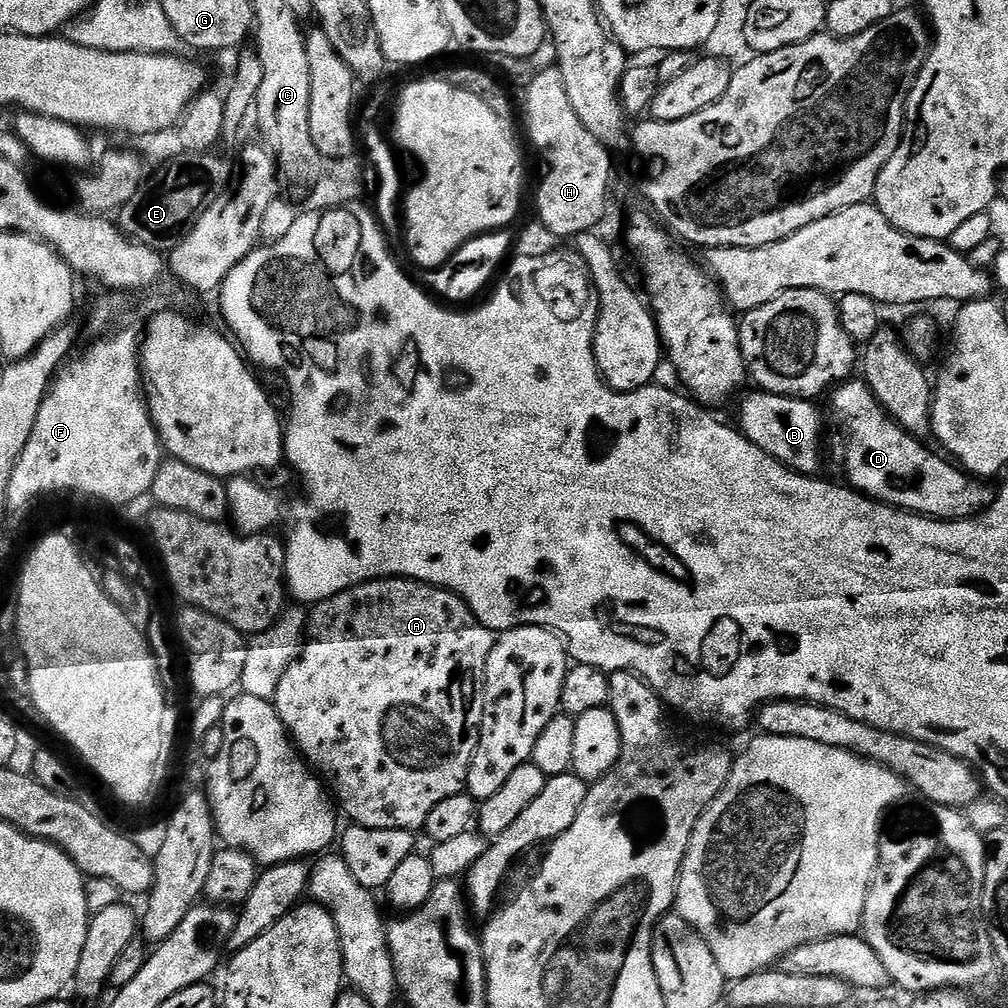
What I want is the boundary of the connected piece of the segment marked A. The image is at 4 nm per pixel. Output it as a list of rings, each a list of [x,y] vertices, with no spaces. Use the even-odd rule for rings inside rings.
[[[385,578],[367,580],[365,584],[348,588],[328,600],[321,600],[307,613],[306,636],[306,643],[300,649],[300,657],[288,667],[286,674],[282,674],[282,682],[278,682],[274,701],[280,721],[284,723],[299,755],[315,769],[319,779],[330,789],[339,811],[343,815],[345,812],[351,823],[374,830],[406,830],[415,833],[423,829],[430,810],[434,810],[434,806],[438,806],[438,802],[445,798],[465,791],[468,783],[470,762],[480,741],[480,719],[484,713],[484,667],[494,643],[493,632],[489,628],[483,628],[478,618],[468,609],[468,605],[453,592],[433,588],[431,584],[421,584],[418,580]]]

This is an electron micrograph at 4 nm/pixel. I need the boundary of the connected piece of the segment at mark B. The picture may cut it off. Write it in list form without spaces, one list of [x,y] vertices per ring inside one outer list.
[[[752,390],[740,404],[735,423],[747,440],[779,464],[785,464],[802,476],[812,476],[820,468],[822,460],[822,436],[820,440],[820,412],[813,401],[795,396],[776,396],[772,392]]]

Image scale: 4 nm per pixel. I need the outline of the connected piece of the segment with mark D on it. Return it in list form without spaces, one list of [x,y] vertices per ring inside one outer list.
[[[849,379],[839,385],[831,396],[833,436],[829,440],[827,437],[826,456],[832,459],[838,471],[848,475],[847,483],[855,491],[897,510],[915,512],[917,516],[927,516],[933,520],[966,520],[969,516],[980,515],[992,503],[993,489],[988,489],[983,479],[965,472],[939,451],[931,452],[923,439],[909,434],[881,408],[863,379]]]

